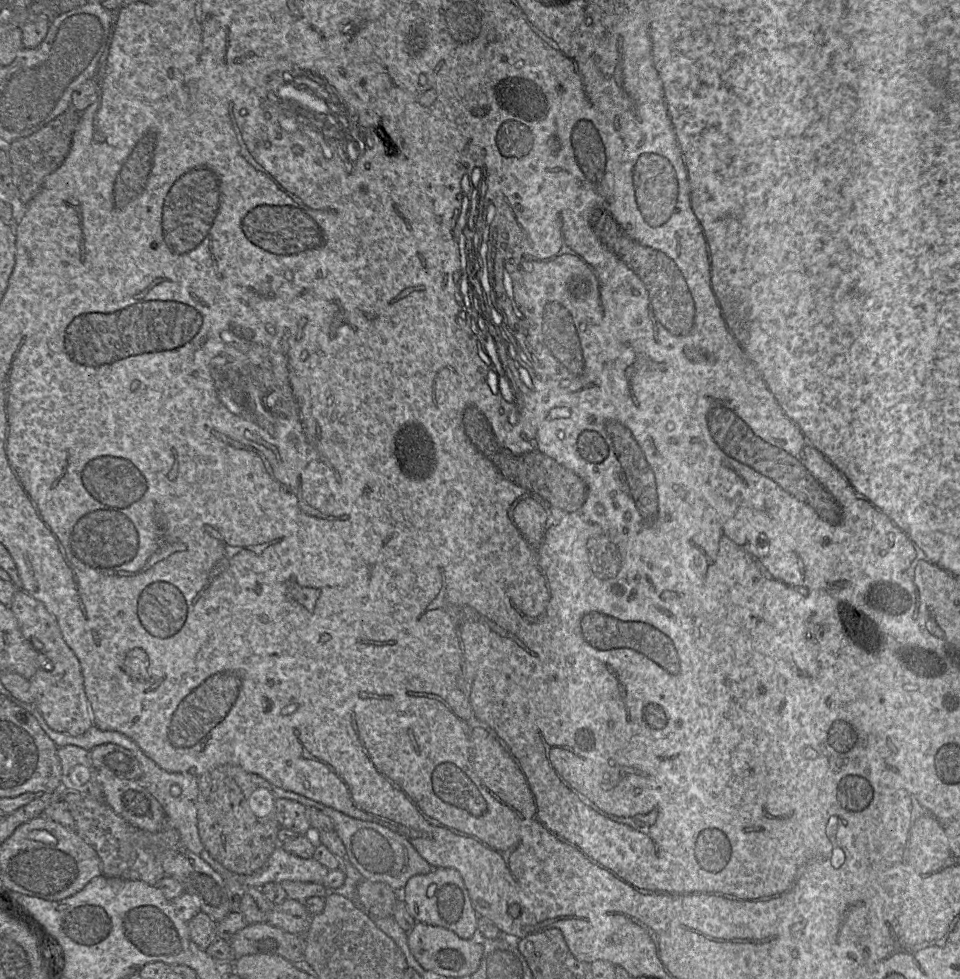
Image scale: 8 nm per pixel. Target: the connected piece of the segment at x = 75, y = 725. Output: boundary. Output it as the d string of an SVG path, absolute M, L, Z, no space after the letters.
M18 589L10 605L21 631L33 647L42 654L42 668L29 680L35 704L47 725L70 736L80 736L93 725L81 666L78 658L65 642L56 618L44 604L23 589Z

